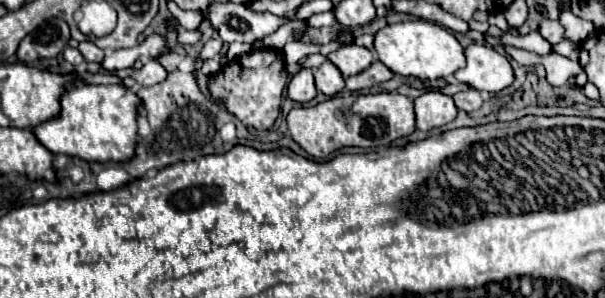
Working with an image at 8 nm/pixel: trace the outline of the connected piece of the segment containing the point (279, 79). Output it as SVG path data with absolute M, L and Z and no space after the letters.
M253 48L251 52L227 62L217 74L209 76L209 82L207 82L207 88L209 88L209 94L213 100L221 102L223 108L233 114L243 126L247 128L255 128L255 130L269 130L277 116L279 116L279 108L281 108L281 94L283 94L283 88L287 84L287 78L289 78L289 72L285 68L285 54L279 52L279 50L271 50L271 48Z

